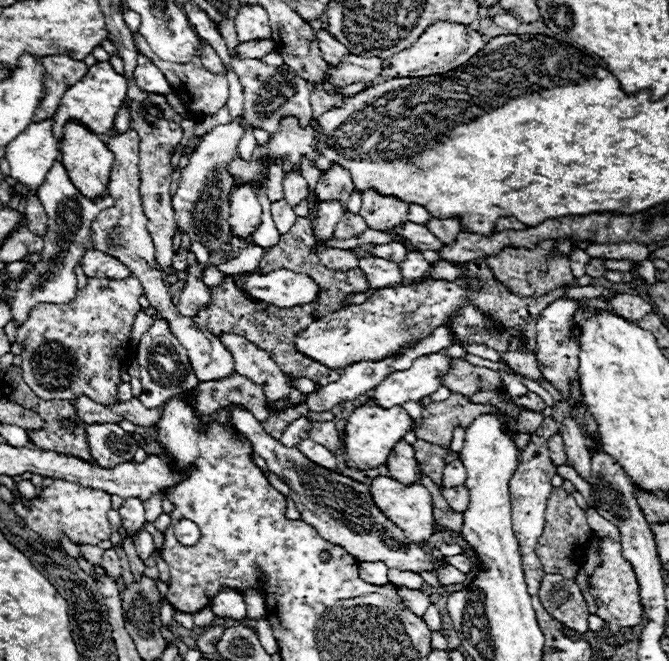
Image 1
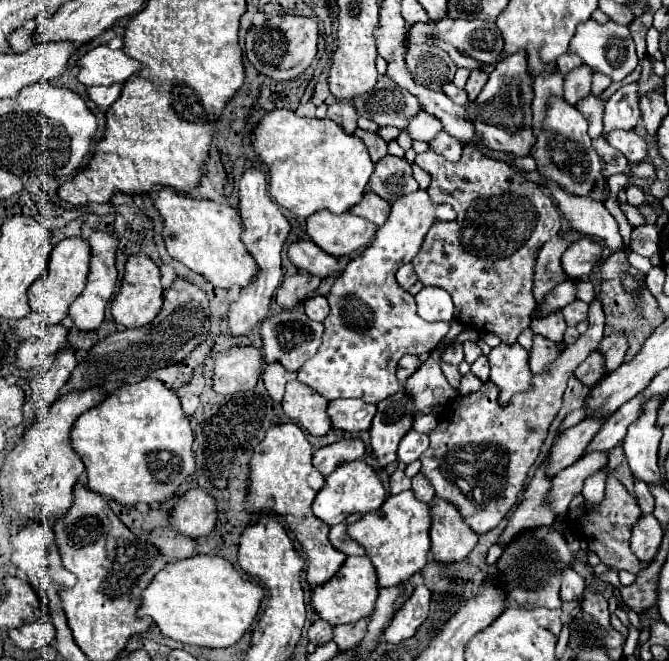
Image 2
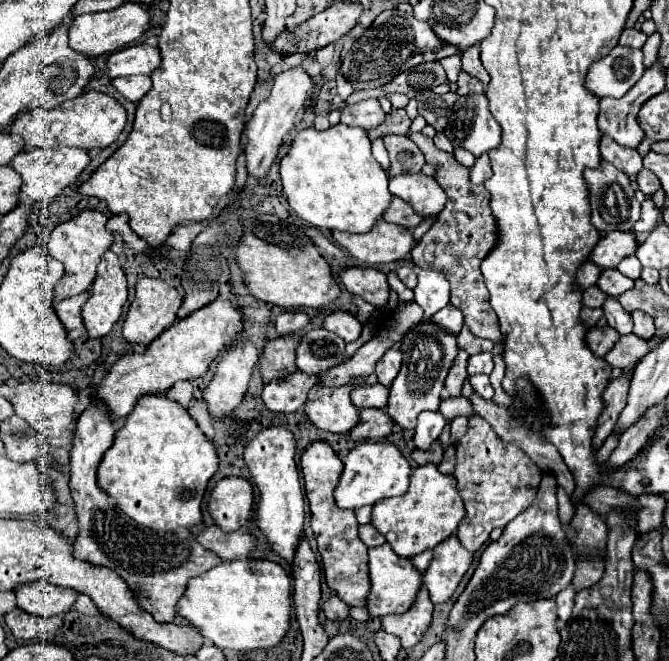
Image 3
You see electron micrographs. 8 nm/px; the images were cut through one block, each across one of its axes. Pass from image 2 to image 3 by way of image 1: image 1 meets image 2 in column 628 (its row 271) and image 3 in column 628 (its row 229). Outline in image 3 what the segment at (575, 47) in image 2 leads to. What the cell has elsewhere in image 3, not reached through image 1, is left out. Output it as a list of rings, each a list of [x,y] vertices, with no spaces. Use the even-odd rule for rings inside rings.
[[[616,46],[606,58],[592,64],[586,88],[598,98],[622,98],[644,74],[642,50]]]

